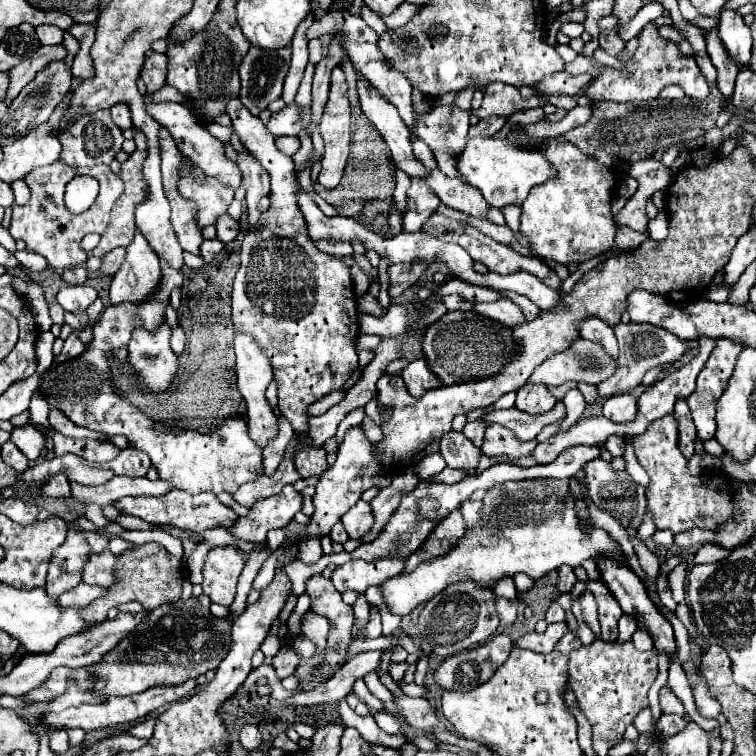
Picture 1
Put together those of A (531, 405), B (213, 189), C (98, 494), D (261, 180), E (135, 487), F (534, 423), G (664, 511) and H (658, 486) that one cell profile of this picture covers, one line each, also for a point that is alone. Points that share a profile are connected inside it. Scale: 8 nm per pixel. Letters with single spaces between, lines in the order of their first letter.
A
B
C E
D
F
G H

